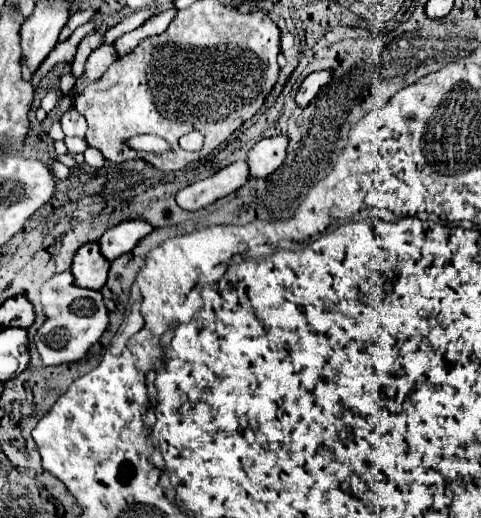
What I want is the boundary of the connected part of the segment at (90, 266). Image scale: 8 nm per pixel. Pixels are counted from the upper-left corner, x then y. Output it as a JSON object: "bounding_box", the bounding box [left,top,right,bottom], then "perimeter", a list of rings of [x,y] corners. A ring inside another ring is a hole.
{"bounding_box":[72,242,110,290],"perimeter":[[[96,242],[82,246],[72,262],[72,274],[76,278],[76,284],[90,290],[100,290],[104,286],[108,268],[110,262],[100,254]]]}

